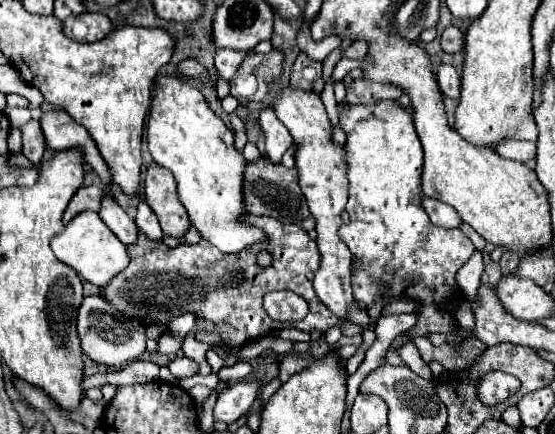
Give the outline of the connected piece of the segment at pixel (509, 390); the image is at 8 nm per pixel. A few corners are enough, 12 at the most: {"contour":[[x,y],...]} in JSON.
{"contour":[[505,372],[477,382],[482,403],[496,405],[518,392],[521,382]]}

